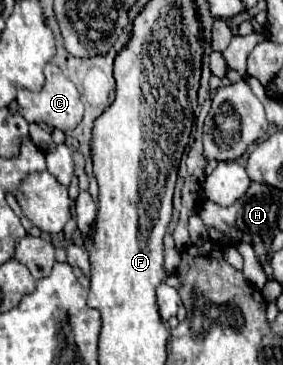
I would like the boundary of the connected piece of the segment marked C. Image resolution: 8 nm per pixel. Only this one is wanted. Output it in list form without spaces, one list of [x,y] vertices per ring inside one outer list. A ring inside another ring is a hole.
[[[48,64],[46,66],[46,84],[40,92],[28,92],[28,90],[18,90],[18,112],[28,120],[28,122],[36,122],[36,124],[46,124],[50,128],[58,128],[58,130],[74,130],[78,126],[78,122],[82,120],[84,114],[84,104],[80,100],[80,92],[78,88],[62,74],[62,70],[56,64]]]

